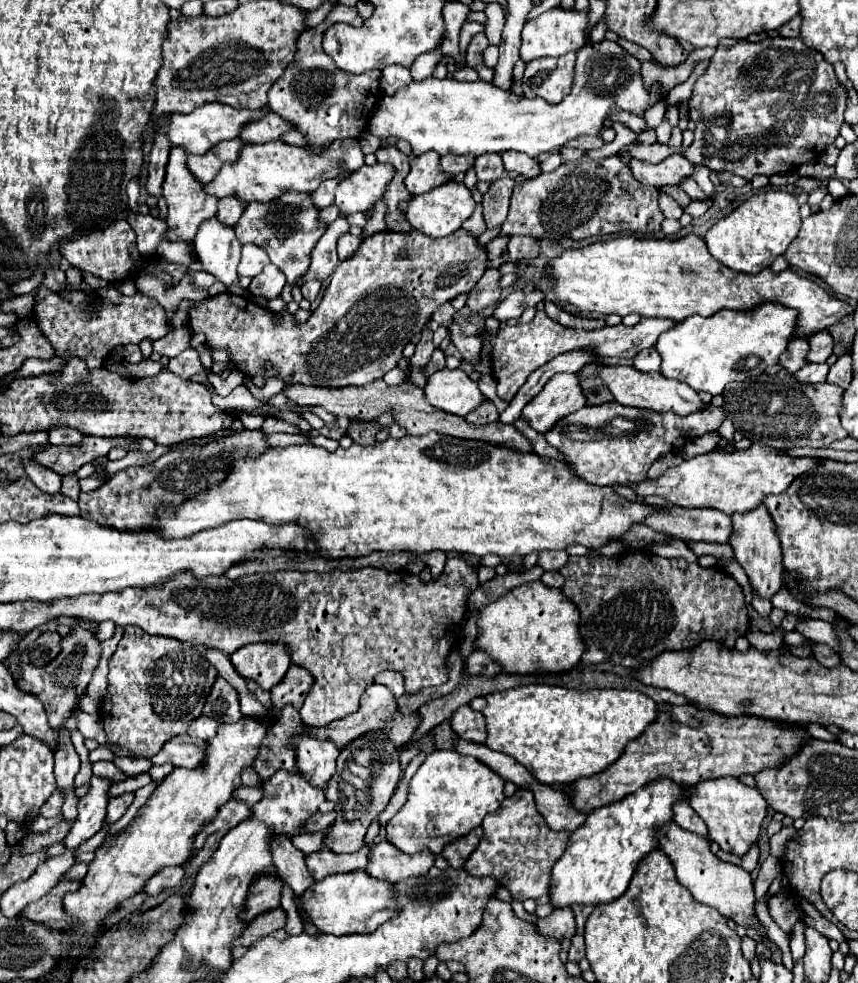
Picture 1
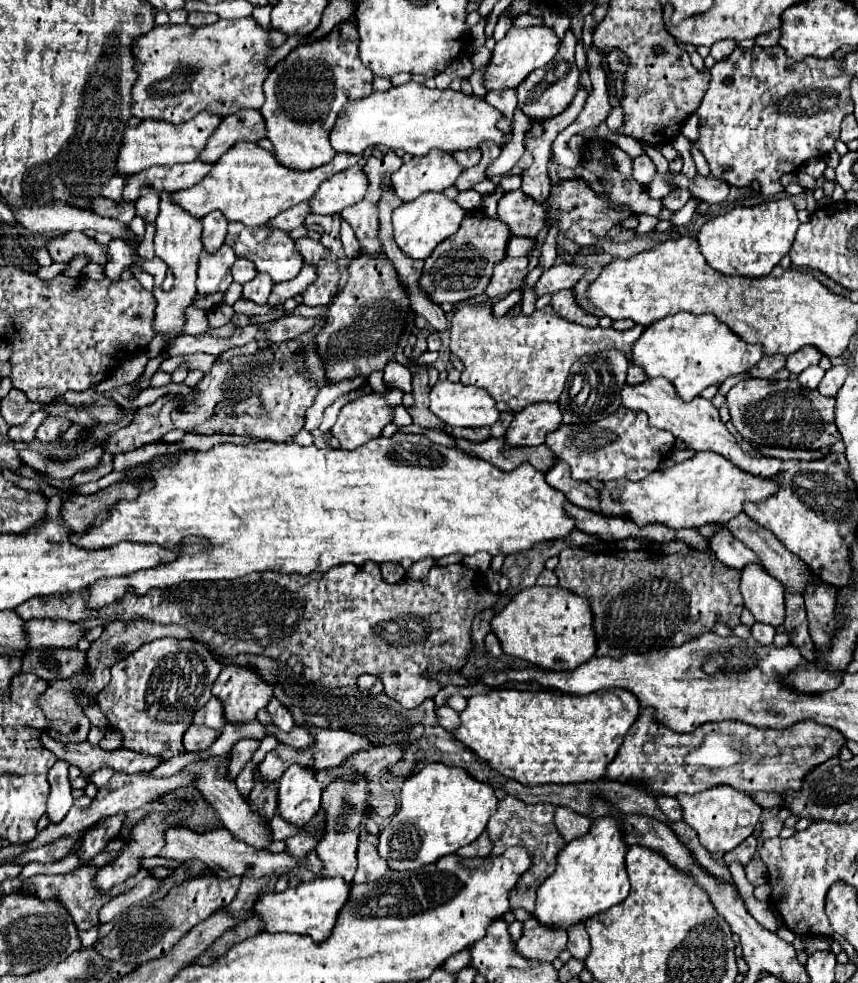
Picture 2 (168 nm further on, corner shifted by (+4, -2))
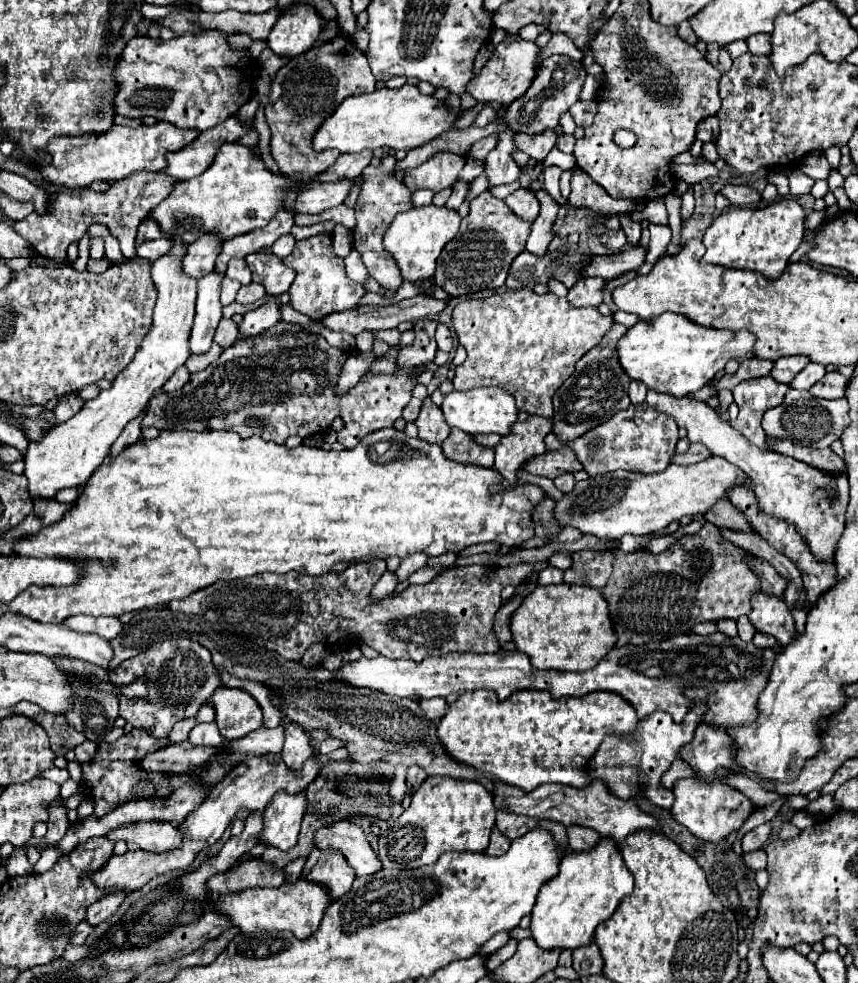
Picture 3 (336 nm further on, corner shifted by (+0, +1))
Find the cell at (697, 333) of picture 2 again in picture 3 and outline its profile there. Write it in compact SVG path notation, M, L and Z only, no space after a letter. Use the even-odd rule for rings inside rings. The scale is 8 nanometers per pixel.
M665 312L653 320L637 322L617 344L619 362L631 380L645 382L647 388L683 398L701 386L709 384L729 360L745 360L753 356L755 334L741 330L717 330L697 326L689 318L673 312Z

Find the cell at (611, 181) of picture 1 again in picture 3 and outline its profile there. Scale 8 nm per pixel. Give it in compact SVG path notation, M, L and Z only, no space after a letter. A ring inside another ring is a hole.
M517 190L505 198L505 204L525 222L533 222L539 214L539 202L531 190Z

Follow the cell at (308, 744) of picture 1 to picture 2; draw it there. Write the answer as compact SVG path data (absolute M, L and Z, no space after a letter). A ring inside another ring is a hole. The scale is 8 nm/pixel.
M291 765L283 777L279 779L277 785L277 813L293 827L303 829L305 825L311 823L313 815L319 811L321 807L321 787L315 781L315 771L309 771L305 767L299 765Z

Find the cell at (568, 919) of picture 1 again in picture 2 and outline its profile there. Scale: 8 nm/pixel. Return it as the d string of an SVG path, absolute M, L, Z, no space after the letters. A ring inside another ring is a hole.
M543 925L523 933L515 943L515 951L525 959L537 959L553 963L557 955L567 947L567 933L563 929L545 929Z

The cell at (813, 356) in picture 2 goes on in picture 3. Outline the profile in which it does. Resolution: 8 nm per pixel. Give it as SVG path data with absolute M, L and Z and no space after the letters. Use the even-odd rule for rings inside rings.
M785 356L785 358L779 358L775 362L775 366L771 370L771 376L777 382L789 384L807 364L809 364L809 358L805 358L805 356Z

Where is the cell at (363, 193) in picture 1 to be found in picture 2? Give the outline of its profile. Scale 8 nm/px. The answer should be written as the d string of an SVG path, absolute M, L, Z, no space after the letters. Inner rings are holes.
M351 165L349 169L333 175L319 185L319 189L309 199L309 211L321 215L341 213L345 207L355 205L361 201L361 197L365 197L367 185L369 183L363 169L359 165Z

